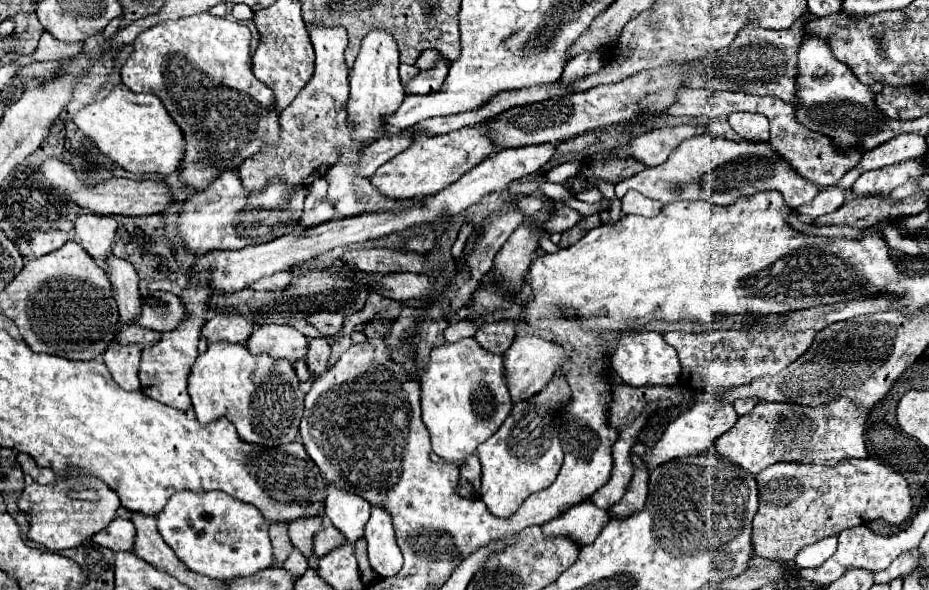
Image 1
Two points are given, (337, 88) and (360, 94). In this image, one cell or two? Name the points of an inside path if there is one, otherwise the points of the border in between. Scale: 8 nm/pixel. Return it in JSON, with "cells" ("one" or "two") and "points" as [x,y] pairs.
{"cells":"two","points":[[350,70],[348,76],[350,93],[346,106],[347,121],[352,127],[351,139],[365,145]]}

